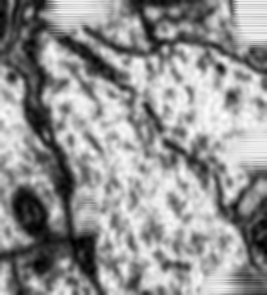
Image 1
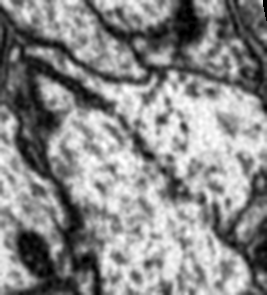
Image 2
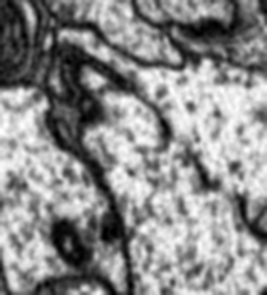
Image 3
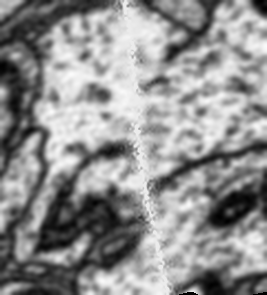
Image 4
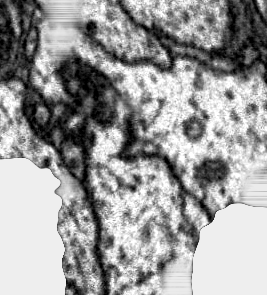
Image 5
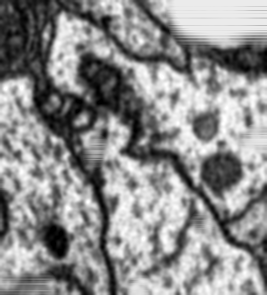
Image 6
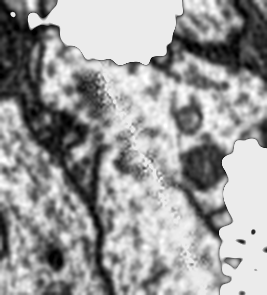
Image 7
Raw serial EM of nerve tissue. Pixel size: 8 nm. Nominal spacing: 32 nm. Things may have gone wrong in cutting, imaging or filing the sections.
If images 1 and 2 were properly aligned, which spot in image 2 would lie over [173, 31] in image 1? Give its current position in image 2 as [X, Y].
[161, 58]

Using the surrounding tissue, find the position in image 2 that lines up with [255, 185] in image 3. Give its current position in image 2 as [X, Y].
[224, 198]

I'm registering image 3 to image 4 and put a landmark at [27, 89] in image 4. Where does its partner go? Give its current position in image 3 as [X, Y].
[227, 54]

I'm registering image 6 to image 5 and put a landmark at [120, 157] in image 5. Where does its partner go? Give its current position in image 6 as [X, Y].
[131, 152]

